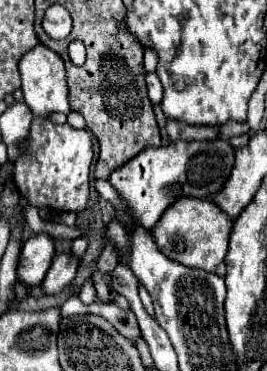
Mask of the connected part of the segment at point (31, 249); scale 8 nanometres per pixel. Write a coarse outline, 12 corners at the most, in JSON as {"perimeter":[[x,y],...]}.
{"perimeter":[[49,234],[21,248],[17,276],[27,288],[43,282],[55,256]]}

